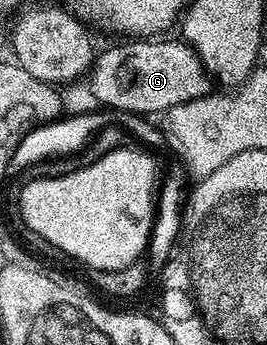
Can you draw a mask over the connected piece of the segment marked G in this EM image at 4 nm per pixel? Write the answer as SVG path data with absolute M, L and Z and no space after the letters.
M135 38L98 53L91 65L91 92L102 107L116 112L164 114L173 106L212 95L213 77L201 58L182 39Z

